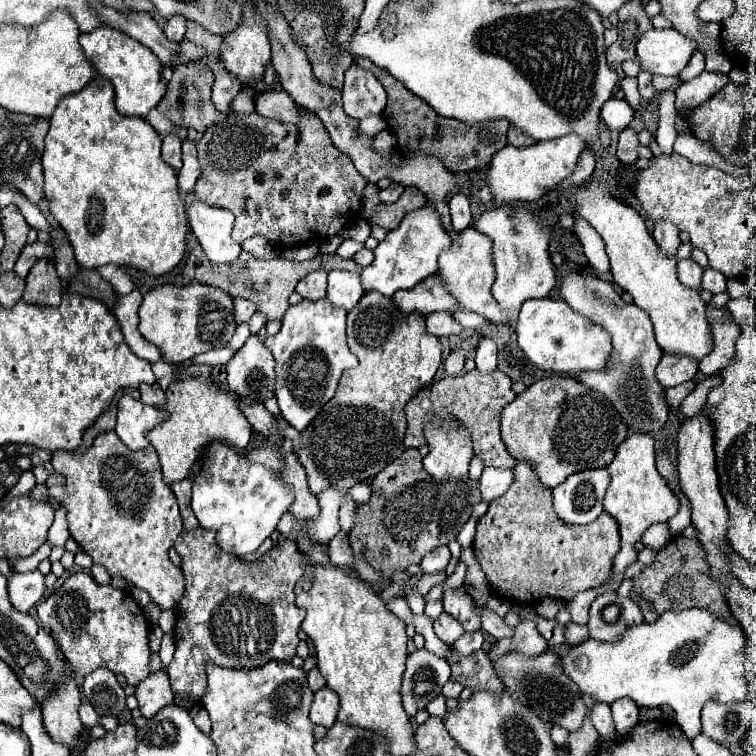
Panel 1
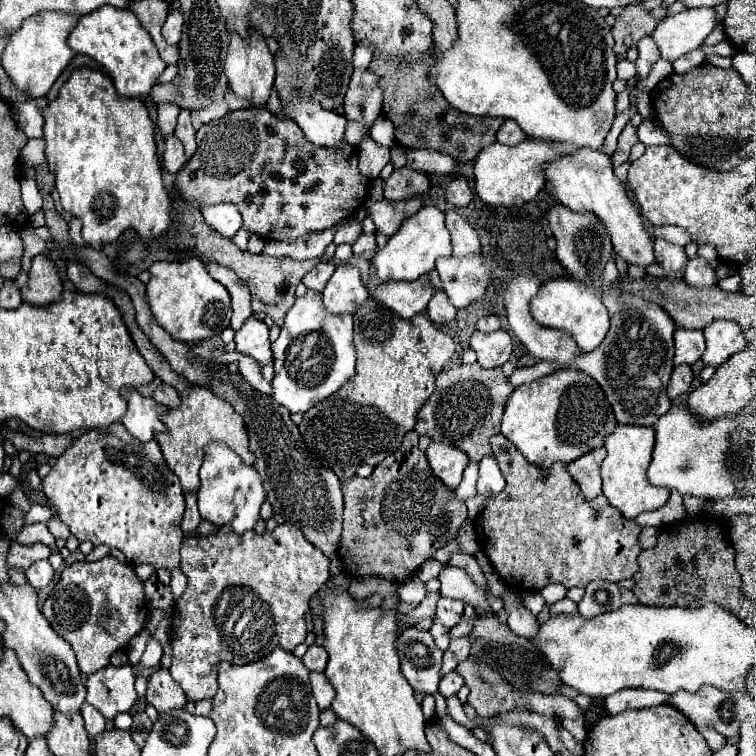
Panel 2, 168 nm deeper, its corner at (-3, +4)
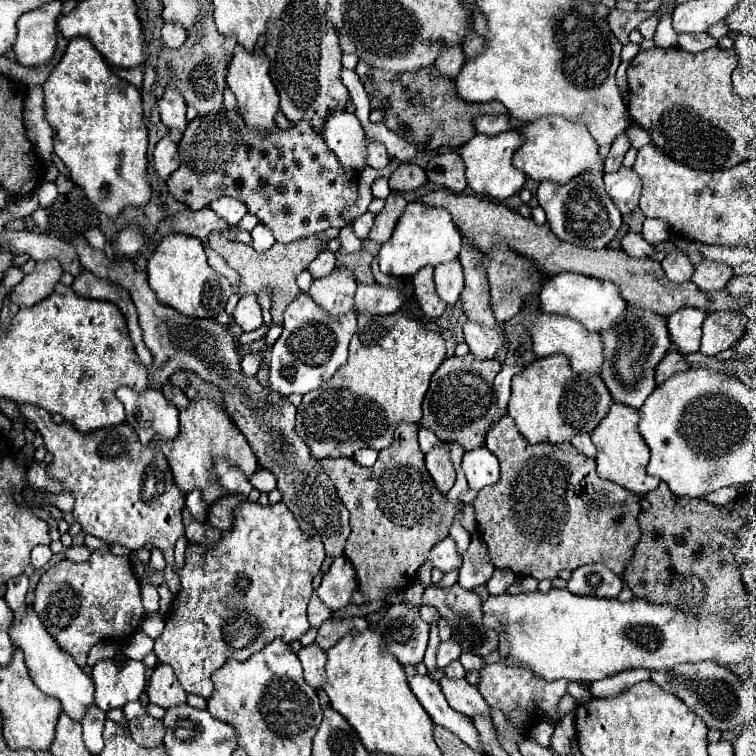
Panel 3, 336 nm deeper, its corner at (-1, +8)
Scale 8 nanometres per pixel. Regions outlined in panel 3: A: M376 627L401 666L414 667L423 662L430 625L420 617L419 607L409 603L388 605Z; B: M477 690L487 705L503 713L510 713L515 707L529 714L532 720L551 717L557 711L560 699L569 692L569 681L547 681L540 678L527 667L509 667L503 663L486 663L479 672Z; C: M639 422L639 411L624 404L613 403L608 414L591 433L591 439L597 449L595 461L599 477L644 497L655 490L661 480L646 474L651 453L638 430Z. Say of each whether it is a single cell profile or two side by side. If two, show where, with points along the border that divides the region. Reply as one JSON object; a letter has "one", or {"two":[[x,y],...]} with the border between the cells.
{"A":"one","B":"one","C":"one"}

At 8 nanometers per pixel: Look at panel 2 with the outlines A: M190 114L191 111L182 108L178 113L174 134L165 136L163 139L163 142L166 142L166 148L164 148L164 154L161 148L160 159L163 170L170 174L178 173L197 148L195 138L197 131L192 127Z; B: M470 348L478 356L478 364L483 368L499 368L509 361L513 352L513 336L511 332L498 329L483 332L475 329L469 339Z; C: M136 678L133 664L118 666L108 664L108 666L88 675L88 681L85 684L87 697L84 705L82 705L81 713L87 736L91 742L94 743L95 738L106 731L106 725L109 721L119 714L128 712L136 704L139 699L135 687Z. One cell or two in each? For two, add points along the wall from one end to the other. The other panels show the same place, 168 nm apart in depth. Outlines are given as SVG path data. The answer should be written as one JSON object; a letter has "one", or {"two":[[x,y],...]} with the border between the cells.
{"A":{"two":[[174,133],[183,146],[184,154],[187,158]]},"B":"one","C":{"two":[[86,701],[98,710],[109,720]]}}

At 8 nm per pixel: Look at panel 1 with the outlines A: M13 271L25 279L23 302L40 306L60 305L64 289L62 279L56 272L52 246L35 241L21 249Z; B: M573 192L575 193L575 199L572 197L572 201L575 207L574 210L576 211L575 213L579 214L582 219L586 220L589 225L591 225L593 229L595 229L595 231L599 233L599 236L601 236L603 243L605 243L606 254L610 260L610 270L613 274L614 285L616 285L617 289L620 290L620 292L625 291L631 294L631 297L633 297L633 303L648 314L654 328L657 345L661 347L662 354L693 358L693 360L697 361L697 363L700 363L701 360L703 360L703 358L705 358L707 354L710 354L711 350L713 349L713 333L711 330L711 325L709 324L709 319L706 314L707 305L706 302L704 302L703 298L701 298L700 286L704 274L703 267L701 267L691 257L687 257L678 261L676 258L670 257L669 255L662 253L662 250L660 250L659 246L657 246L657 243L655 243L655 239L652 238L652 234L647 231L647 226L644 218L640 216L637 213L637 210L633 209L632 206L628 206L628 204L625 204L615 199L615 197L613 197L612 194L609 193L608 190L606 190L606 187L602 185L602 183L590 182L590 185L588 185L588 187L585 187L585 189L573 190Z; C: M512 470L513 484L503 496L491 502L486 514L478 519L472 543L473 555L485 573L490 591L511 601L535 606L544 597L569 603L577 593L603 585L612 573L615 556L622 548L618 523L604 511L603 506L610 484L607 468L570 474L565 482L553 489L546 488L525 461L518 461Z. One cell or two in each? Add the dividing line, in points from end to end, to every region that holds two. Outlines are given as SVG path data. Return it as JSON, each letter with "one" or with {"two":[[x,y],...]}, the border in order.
{"A":{"two":[[53,261],[48,257],[40,258],[30,268],[25,278]]},"B":{"two":[[678,261],[675,264],[677,278],[684,285],[699,289]]},"C":{"two":[[552,489],[552,509],[556,517],[568,525],[585,525],[604,511]]}}

